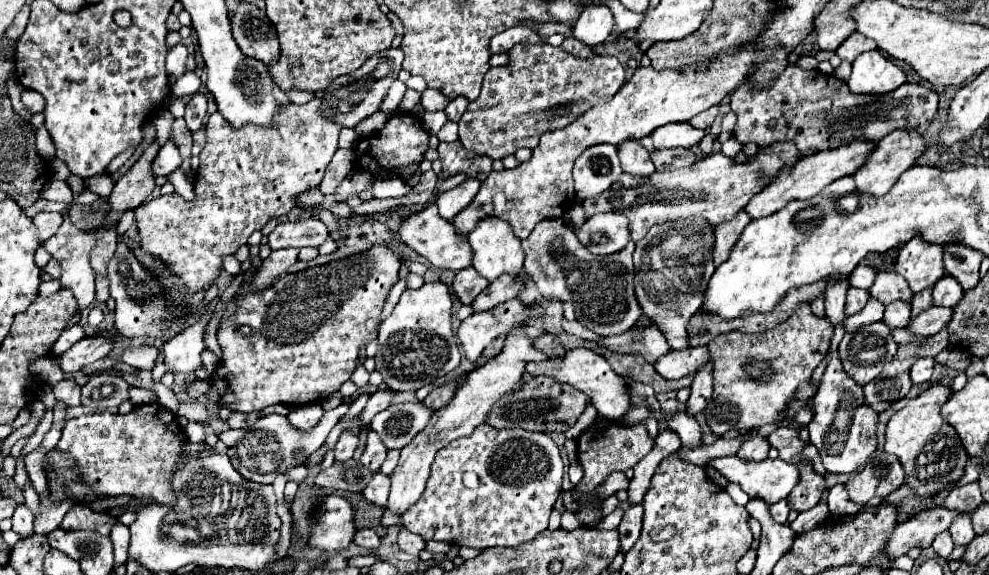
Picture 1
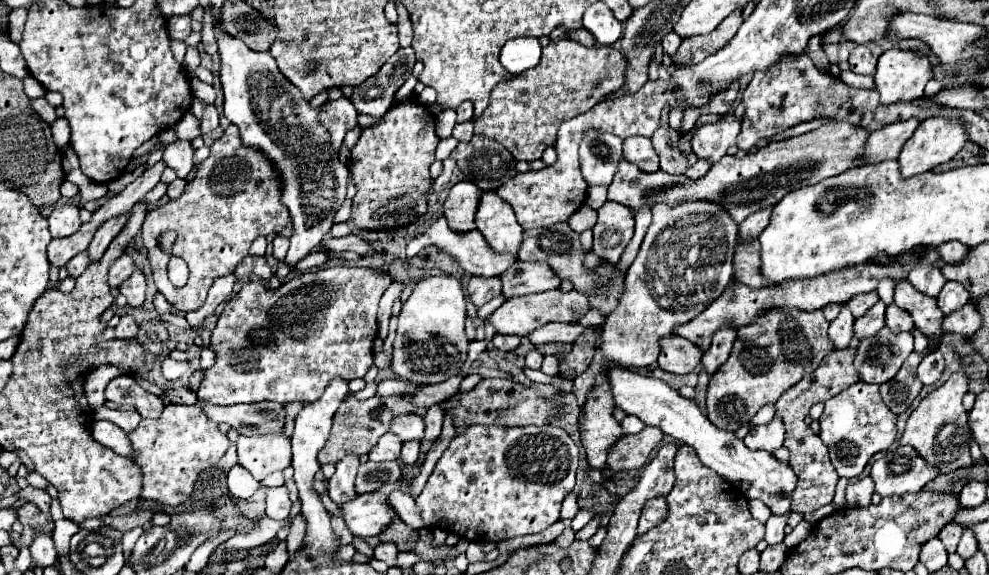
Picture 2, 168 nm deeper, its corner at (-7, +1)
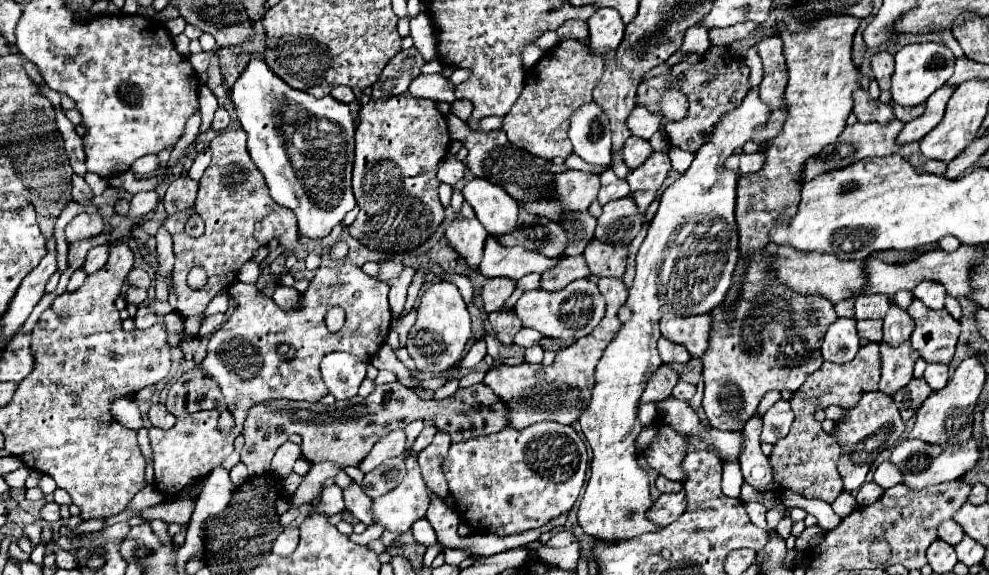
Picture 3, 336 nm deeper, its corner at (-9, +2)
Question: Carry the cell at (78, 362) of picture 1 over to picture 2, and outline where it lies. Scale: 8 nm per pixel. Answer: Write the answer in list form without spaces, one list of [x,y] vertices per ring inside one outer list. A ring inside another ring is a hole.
[[[122,316],[120,318],[120,324],[116,326],[116,338],[134,338],[136,334],[138,334],[138,330],[136,330],[138,326],[136,326],[136,320],[132,318],[132,316]]]

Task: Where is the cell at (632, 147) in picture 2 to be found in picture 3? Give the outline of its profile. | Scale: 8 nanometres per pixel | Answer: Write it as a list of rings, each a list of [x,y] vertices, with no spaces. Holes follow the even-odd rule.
[[[634,135],[626,139],[624,147],[622,147],[622,155],[624,155],[624,161],[630,169],[636,169],[640,167],[650,155],[652,155],[652,147],[646,139],[636,139]]]

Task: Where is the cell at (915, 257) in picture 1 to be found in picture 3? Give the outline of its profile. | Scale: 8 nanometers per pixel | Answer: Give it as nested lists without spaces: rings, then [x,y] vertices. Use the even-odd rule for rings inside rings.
[[[922,281],[914,291],[914,297],[920,299],[926,307],[930,309],[942,309],[944,307],[944,299],[946,299],[946,291],[942,283],[936,281]]]

